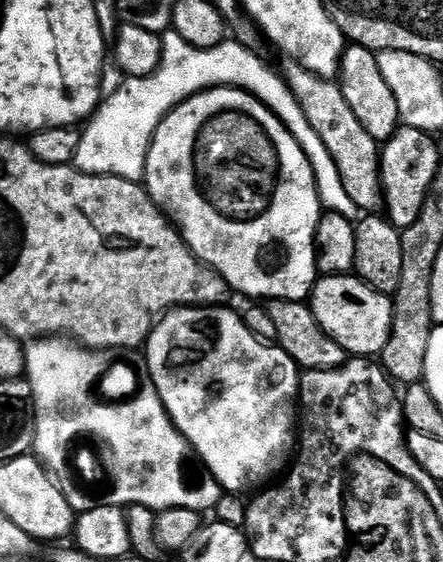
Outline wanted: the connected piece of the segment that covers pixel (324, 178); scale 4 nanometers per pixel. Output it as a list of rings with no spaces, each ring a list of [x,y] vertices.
[[[174,30],[162,33],[162,37],[163,60],[159,63],[159,69],[145,78],[133,76],[124,79],[122,81],[124,84],[108,100],[106,97],[100,103],[95,115],[86,121],[85,127],[82,129],[81,146],[77,146],[77,154],[73,161],[74,167],[78,168],[80,172],[88,172],[94,176],[120,176],[126,180],[142,181],[147,175],[147,155],[151,149],[157,126],[178,104],[183,104],[190,96],[205,92],[208,88],[240,88],[250,96],[257,97],[287,127],[289,134],[293,134],[293,138],[297,138],[301,150],[305,150],[309,162],[313,166],[319,201],[322,202],[324,209],[341,214],[353,222],[363,219],[364,212],[359,209],[357,202],[353,202],[353,198],[349,198],[349,194],[341,182],[337,162],[333,162],[329,150],[325,150],[325,142],[321,142],[321,138],[317,138],[317,130],[313,130],[313,126],[309,126],[309,118],[305,118],[305,110],[301,110],[286,79],[280,73],[278,76],[258,56],[260,54],[258,51],[234,42],[224,42],[215,48],[194,48],[189,46],[189,42],[185,42],[185,38],[181,38],[181,34],[177,34]]]

